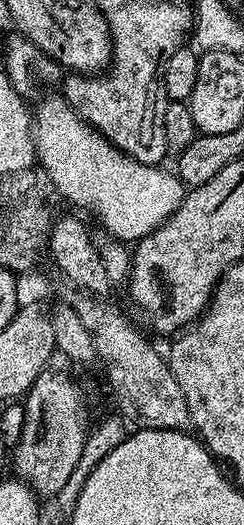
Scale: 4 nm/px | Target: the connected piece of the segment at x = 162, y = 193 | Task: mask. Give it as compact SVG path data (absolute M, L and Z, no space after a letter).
M47 96L42 101L33 110L37 162L66 201L68 198L73 205L96 214L107 229L104 231L124 244L138 244L177 212L185 197L178 173L170 174L162 165L150 166L118 150L104 134L87 124L66 98Z

